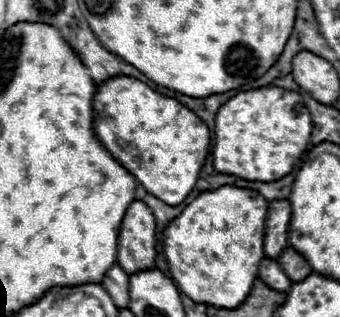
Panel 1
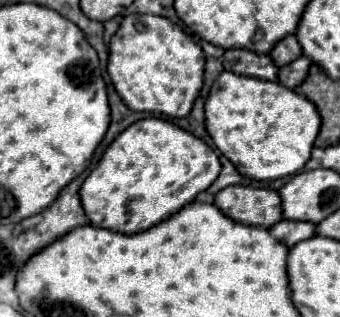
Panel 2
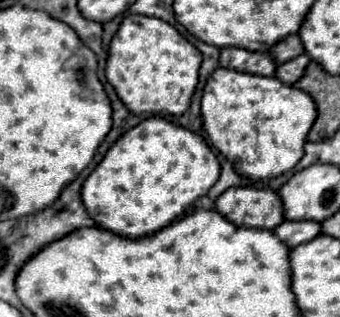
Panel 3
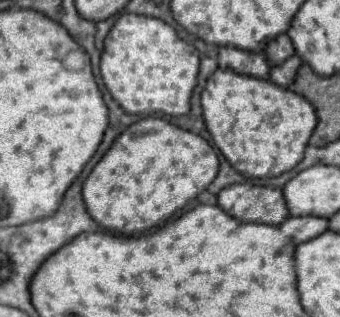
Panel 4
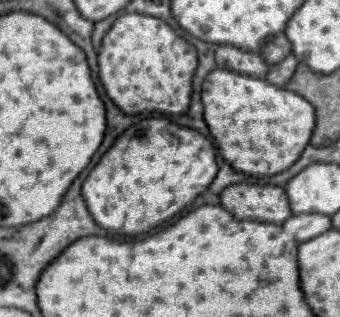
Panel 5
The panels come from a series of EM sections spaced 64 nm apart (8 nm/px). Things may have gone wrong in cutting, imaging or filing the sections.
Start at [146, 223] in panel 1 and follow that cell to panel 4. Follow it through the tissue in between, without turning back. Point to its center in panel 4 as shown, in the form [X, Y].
[250, 204]

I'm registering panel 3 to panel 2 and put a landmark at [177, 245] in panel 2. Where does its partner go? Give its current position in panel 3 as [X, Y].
[177, 250]

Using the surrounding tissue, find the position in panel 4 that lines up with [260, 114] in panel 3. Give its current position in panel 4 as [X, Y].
[263, 120]

